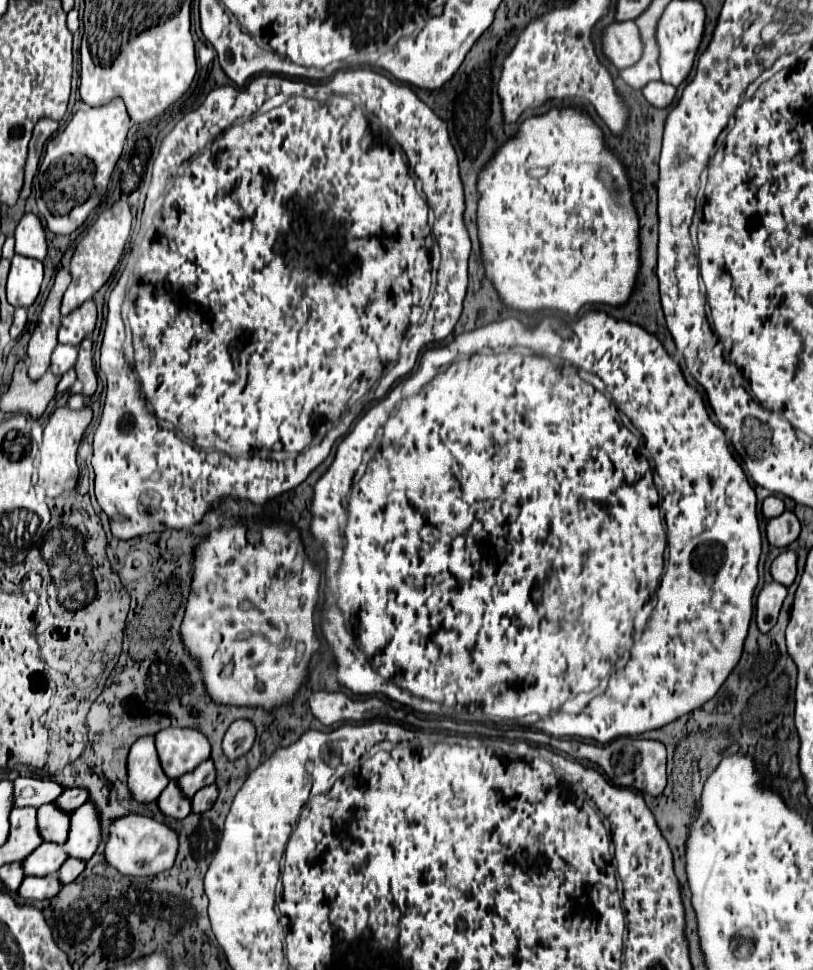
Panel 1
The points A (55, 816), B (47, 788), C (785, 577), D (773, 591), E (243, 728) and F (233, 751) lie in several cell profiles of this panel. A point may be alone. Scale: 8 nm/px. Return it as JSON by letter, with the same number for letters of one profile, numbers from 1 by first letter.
{"A":1,"B":2,"C":3,"D":4,"E":5,"F":5}

